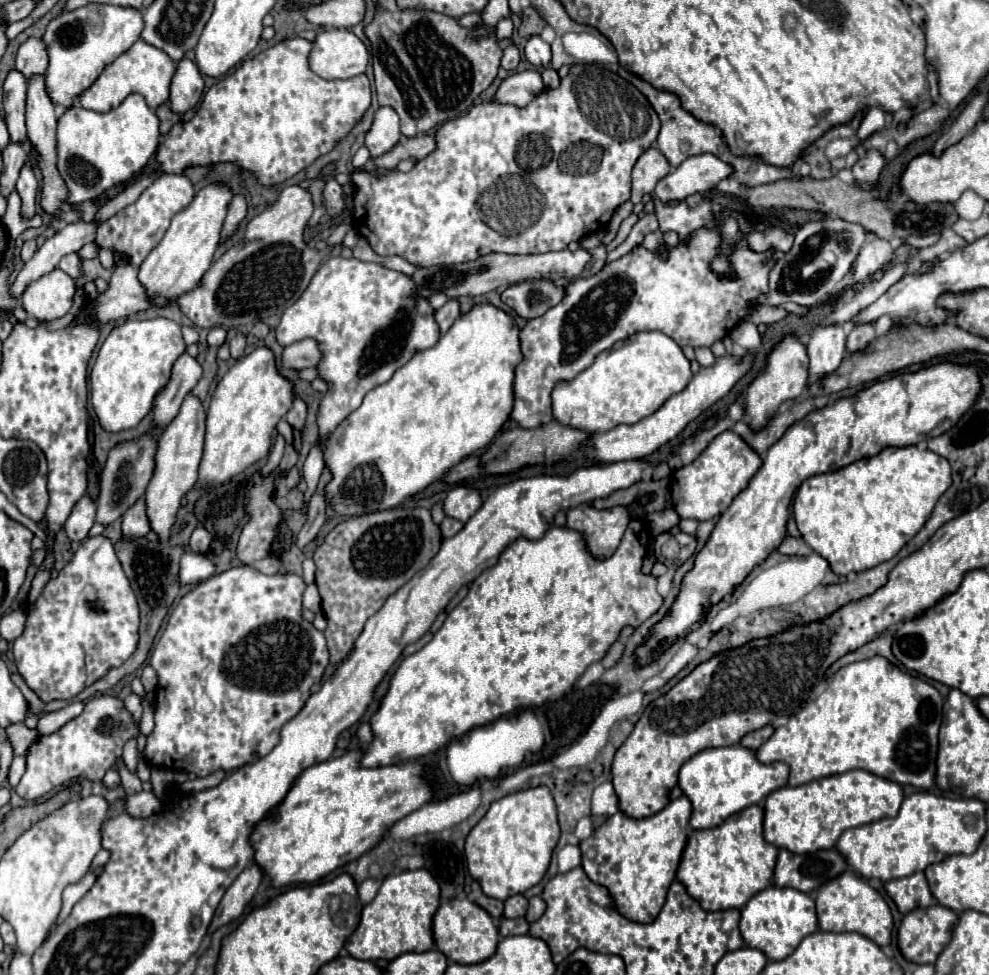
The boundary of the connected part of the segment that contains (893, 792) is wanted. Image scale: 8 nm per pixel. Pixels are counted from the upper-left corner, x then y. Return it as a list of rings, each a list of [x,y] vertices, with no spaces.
[[[849,770],[843,774],[827,776],[821,780],[813,780],[809,784],[791,788],[779,788],[771,792],[765,800],[765,840],[777,848],[787,848],[789,852],[817,852],[819,848],[833,848],[837,838],[847,830],[861,824],[869,824],[881,818],[893,818],[899,812],[899,806],[903,802],[903,788],[897,782],[885,780],[881,776],[875,776],[867,770]]]

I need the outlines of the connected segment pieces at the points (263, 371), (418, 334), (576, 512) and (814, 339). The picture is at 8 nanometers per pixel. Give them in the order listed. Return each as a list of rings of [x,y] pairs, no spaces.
[[[255,348],[249,356],[239,358],[239,362],[233,364],[219,380],[207,410],[205,452],[195,490],[223,484],[257,460],[265,458],[271,448],[273,430],[287,414],[287,408],[291,408],[291,400],[293,386],[289,380],[279,376],[273,352],[269,348]]]
[[[331,256],[325,264],[321,264],[299,300],[283,312],[281,324],[275,330],[277,342],[281,346],[289,346],[303,338],[313,338],[321,350],[321,362],[315,366],[315,370],[319,378],[329,384],[329,390],[323,396],[317,412],[319,436],[327,436],[327,432],[335,430],[353,410],[361,406],[363,396],[369,390],[389,382],[393,372],[407,364],[415,352],[437,344],[439,326],[429,300],[423,296],[413,296],[409,290],[415,290],[413,276],[389,270],[377,262]]]
[[[581,504],[567,512],[567,528],[579,532],[585,540],[587,550],[597,558],[609,558],[629,524],[629,514],[623,506],[611,510],[595,510],[589,504]]]
[[[841,324],[833,326],[819,326],[809,340],[807,354],[809,354],[809,378],[807,386],[813,386],[817,380],[833,374],[841,360],[847,354],[845,348],[845,330]]]

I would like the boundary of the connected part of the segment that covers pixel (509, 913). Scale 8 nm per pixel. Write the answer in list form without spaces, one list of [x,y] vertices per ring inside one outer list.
[[[523,894],[511,896],[509,900],[505,900],[505,918],[521,918],[527,912],[527,898]]]

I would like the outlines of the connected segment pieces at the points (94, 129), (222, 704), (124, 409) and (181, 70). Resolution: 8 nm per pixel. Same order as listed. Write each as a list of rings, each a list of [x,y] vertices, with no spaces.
[[[129,94],[121,102],[121,106],[109,112],[103,112],[103,114],[87,110],[79,102],[73,102],[73,106],[65,108],[63,116],[59,118],[59,126],[57,126],[57,170],[69,190],[67,202],[81,204],[85,200],[93,200],[101,196],[105,190],[131,178],[151,160],[157,146],[159,146],[159,118],[155,110],[147,106],[141,94]]]
[[[241,566],[241,568],[231,568],[227,572],[215,574],[211,580],[195,586],[189,594],[185,594],[181,598],[181,602],[169,616],[167,628],[161,634],[161,638],[151,654],[151,662],[149,662],[159,676],[159,686],[155,690],[155,728],[147,736],[147,744],[145,744],[145,758],[147,758],[149,766],[167,768],[167,770],[185,770],[185,772],[193,772],[195,776],[205,778],[205,776],[217,772],[219,768],[223,768],[225,772],[231,772],[235,768],[241,768],[243,764],[249,764],[251,760],[259,760],[259,756],[265,756],[267,752],[271,752],[271,748],[275,748],[275,744],[279,744],[281,726],[303,708],[303,704],[307,702],[307,698],[311,694],[311,686],[321,680],[323,670],[329,664],[325,636],[317,628],[313,628],[311,622],[303,620],[303,616],[301,616],[303,590],[305,590],[305,582],[297,574],[277,572],[273,576],[265,576],[251,566]]]
[[[167,318],[125,320],[115,326],[91,368],[91,402],[101,426],[107,432],[121,432],[137,426],[155,402],[163,384],[171,376],[173,362],[185,352],[181,326]]]
[[[189,58],[179,60],[177,72],[171,80],[171,108],[185,114],[199,102],[199,98],[203,96],[203,88],[203,76],[199,74],[197,64]]]

